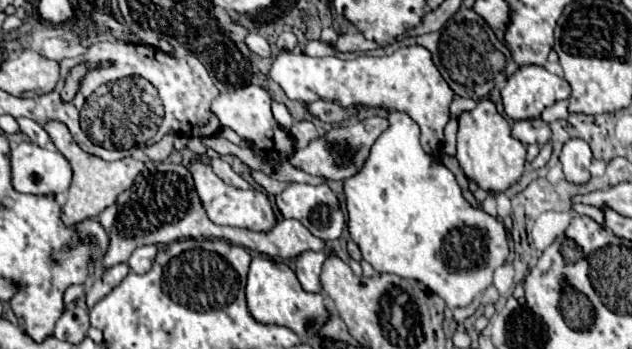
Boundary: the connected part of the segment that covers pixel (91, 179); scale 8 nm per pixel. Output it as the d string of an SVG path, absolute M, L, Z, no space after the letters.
M51 121L45 125L45 131L49 133L53 145L69 159L71 167L73 167L73 183L69 187L69 193L67 193L67 203L63 205L61 209L61 221L71 227L71 225L77 225L85 219L93 219L97 217L103 209L115 205L115 199L127 191L127 187L131 187L131 183L135 181L135 177L145 169L145 165L133 157L125 157L125 159L119 159L119 161L103 161L95 155L89 155L87 151L83 151L71 137L69 129L63 125L63 123L57 123L57 121Z

